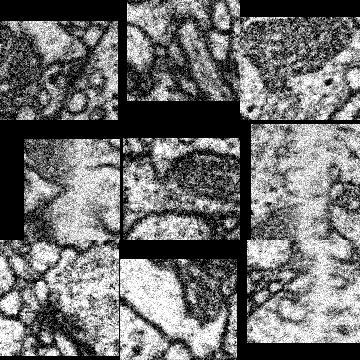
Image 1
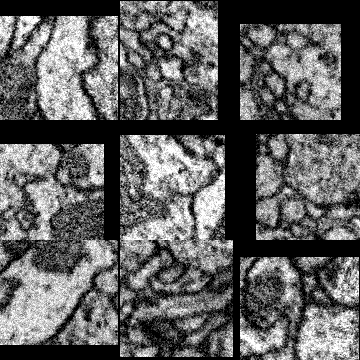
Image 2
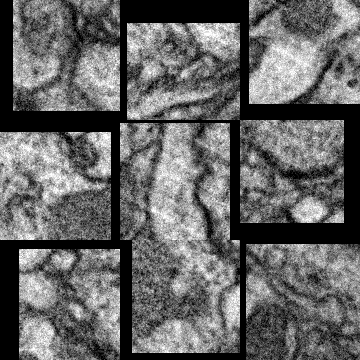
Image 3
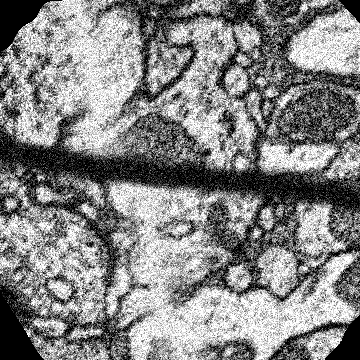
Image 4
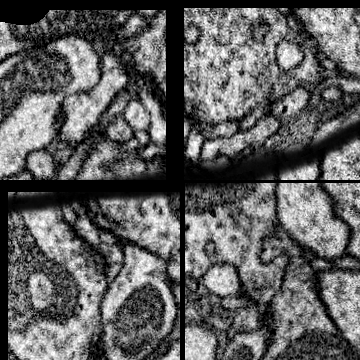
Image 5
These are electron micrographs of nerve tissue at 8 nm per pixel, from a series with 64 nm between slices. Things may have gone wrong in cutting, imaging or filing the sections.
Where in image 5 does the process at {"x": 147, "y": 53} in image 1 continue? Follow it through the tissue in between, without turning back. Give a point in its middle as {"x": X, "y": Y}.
{"x": 306, "y": 214}

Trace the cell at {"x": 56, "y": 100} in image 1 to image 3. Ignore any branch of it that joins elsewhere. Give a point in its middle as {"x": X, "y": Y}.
{"x": 329, "y": 312}

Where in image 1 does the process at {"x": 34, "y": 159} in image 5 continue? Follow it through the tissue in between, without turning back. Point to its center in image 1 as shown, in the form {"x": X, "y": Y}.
{"x": 339, "y": 247}

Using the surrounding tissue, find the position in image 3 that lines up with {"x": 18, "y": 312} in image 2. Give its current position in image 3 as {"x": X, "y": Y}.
{"x": 268, "y": 70}

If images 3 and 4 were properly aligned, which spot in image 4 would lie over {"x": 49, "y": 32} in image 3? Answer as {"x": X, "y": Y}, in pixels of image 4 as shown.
{"x": 176, "y": 50}

